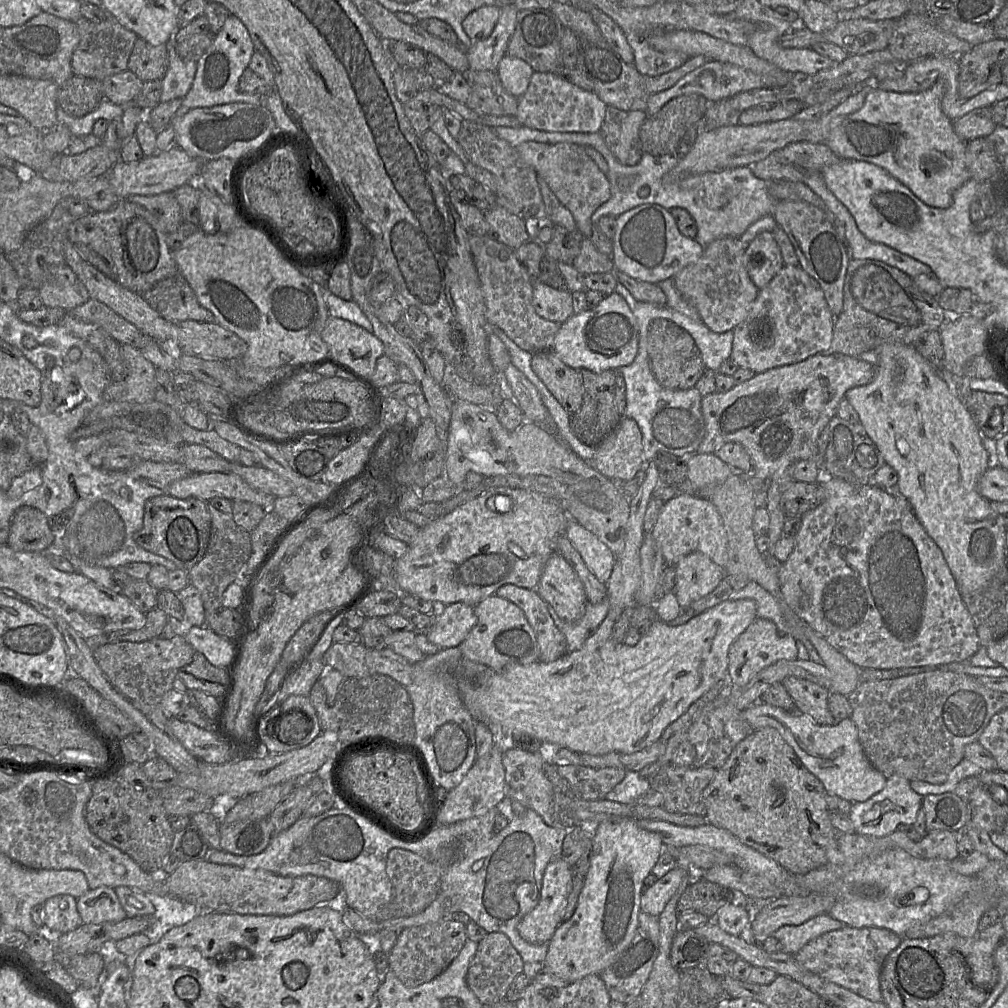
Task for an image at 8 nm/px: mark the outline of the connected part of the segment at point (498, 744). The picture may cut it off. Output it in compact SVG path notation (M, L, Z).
M495 734L495 743L490 752L476 759L475 764L468 771L462 782L454 789L448 791L446 800L438 814L438 825L449 825L486 814L506 797L505 770L502 763L504 739Z

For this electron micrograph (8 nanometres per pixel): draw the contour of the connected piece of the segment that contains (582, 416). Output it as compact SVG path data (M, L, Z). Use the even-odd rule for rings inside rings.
M589 370L579 371L581 371L583 380L583 402L580 410L571 416L570 428L582 444L596 449L617 428L623 418L618 413L615 404L617 370L607 370L601 373Z

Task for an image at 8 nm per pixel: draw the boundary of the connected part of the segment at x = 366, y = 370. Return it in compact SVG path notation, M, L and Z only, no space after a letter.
M330 316L321 337L329 348L329 355L326 356L364 378L371 377L374 374L376 362L384 354L383 343L373 333L341 318Z

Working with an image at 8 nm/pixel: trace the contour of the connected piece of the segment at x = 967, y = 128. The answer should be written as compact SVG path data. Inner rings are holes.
M991 106L974 109L953 122L955 133L964 142L987 137L996 127Z

